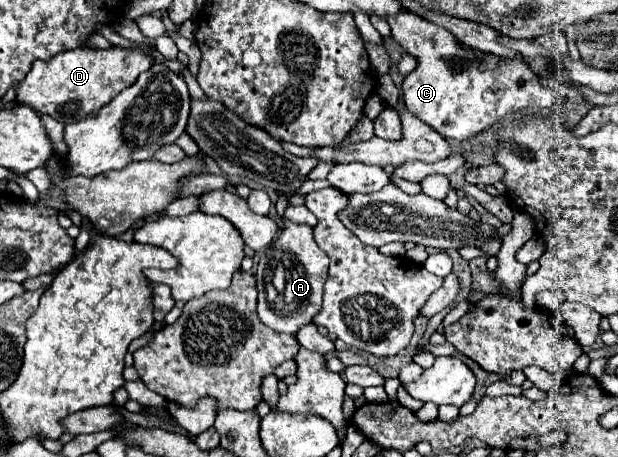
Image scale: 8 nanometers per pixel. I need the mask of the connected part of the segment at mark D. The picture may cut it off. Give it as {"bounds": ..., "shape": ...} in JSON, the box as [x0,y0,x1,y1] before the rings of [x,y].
{"bounds":[16,44,156,124],"shape":[[[136,44],[136,48],[122,48],[122,46],[110,46],[106,50],[100,48],[74,48],[74,50],[64,50],[60,54],[56,54],[50,60],[38,60],[32,64],[30,72],[26,74],[26,78],[18,84],[18,96],[16,100],[20,104],[26,104],[38,112],[50,114],[54,120],[68,124],[68,122],[78,122],[80,118],[100,110],[106,102],[110,102],[116,94],[120,94],[124,88],[132,86],[136,82],[136,78],[146,72],[148,68],[152,68],[152,64],[156,62],[154,56],[150,52],[156,52],[154,44]]]}

